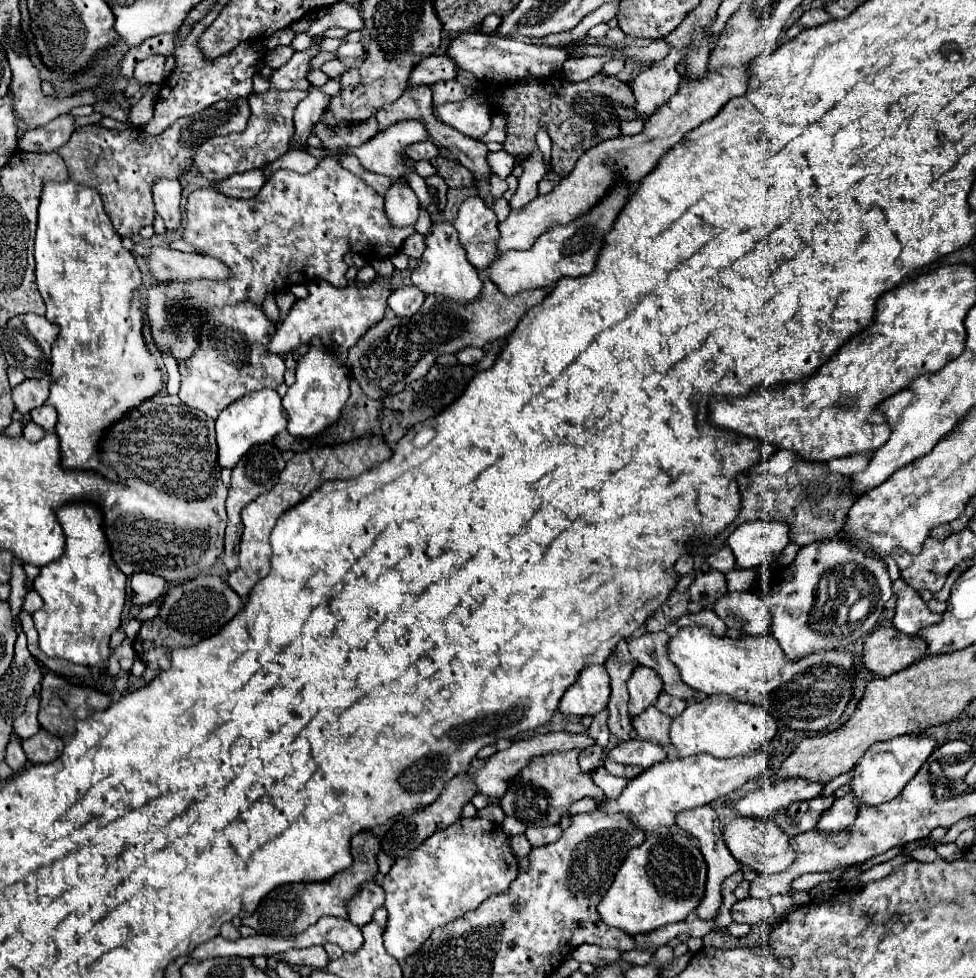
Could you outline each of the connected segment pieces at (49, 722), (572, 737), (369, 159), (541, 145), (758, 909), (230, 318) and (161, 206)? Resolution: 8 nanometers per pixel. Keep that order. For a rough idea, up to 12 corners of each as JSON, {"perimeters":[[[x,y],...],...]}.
{"perimeters":[[[48,672],[42,678],[38,720],[50,734],[74,732],[88,710],[110,698],[72,686]],[[538,734],[470,772],[478,794],[502,798],[508,782],[542,752],[588,748],[588,734]],[[404,120],[360,148],[366,170],[390,178],[410,172],[406,148],[428,140],[426,124]],[[545,128],[536,134],[544,164],[551,168],[552,142]],[[760,898],[732,906],[734,922],[750,926],[772,918],[772,904]],[[254,304],[206,320],[180,364],[178,396],[218,418],[236,398],[278,388],[274,324]],[[160,178],[154,188],[156,212],[168,230],[180,226],[178,180]]]}

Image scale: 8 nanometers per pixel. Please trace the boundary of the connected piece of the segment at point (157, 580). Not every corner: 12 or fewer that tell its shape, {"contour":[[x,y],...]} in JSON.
{"contour":[[156,574],[130,578],[132,602],[152,604],[168,592],[170,582]]}

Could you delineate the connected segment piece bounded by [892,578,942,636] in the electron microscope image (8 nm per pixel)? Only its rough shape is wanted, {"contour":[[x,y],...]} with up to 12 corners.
{"contour":[[898,578],[894,628],[914,636],[938,624],[918,592]]}

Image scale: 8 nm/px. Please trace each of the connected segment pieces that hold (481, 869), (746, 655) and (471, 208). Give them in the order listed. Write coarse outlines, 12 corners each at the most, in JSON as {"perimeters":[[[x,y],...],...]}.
{"perimeters":[[[462,818],[382,884],[386,952],[508,892],[518,860],[502,826]],[[686,626],[668,658],[690,688],[822,732],[852,698],[852,656],[788,662],[772,634]],[[468,196],[452,226],[468,260],[494,260],[498,218],[480,196]]]}

